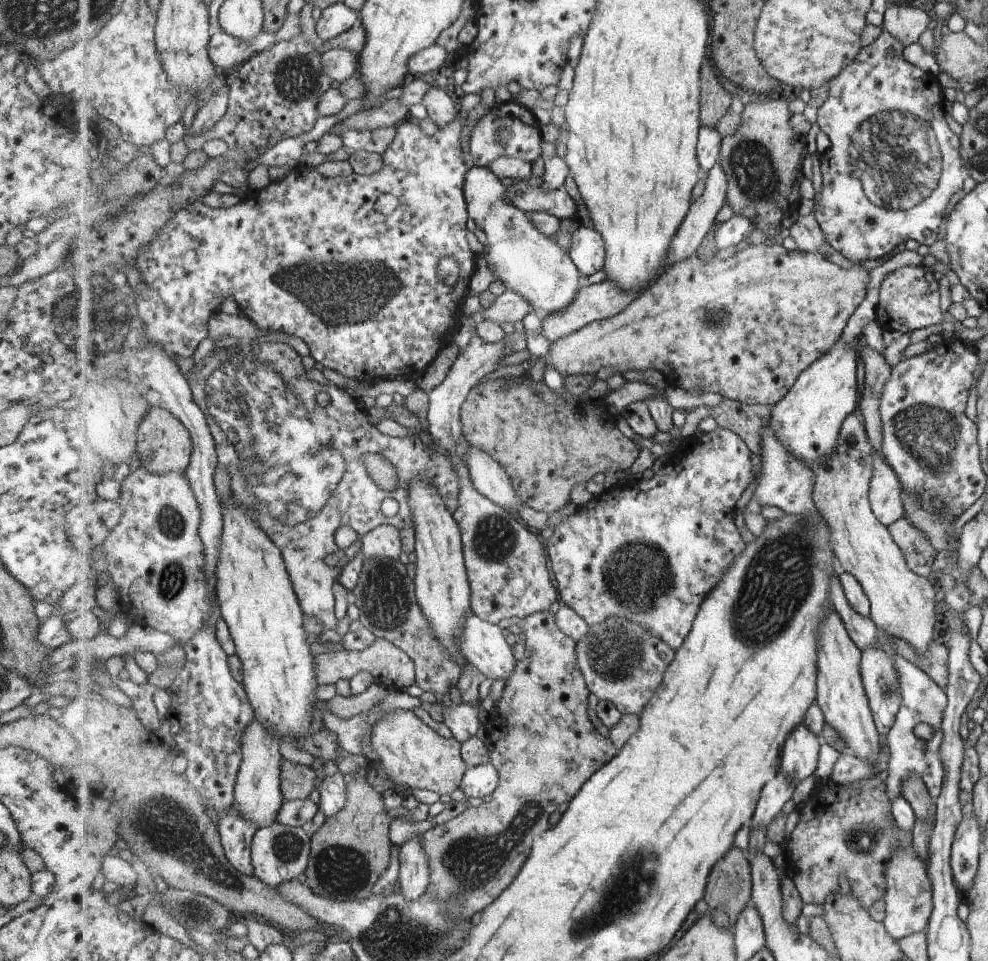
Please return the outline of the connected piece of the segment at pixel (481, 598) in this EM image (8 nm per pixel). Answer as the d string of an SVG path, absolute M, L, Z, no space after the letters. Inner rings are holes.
M467 462L459 466L460 505L454 517L462 530L466 567L472 588L472 611L496 625L509 618L526 619L545 612L557 602L557 591L551 572L546 542L538 532L489 497L472 481Z

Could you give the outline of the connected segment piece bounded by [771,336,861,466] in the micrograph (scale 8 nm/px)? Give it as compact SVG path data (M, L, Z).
M841 336L830 351L803 372L789 394L774 405L771 424L778 439L811 466L818 465L822 456L835 450L845 419L853 411L857 412L857 358L861 354L855 346L855 342L848 343Z

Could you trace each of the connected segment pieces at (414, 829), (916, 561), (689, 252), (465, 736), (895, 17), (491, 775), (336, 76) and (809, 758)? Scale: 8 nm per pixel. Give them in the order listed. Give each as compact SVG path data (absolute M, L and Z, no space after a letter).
M453 802L447 804L445 812L438 814L436 817L428 816L424 821L405 821L403 819L394 819L391 826L392 844L401 847L405 842L409 842L414 836L421 836L424 832L435 828L437 825L445 824L453 820Z
M903 517L888 527L895 542L902 548L911 570L921 576L929 576L936 552L923 536L923 532L907 517Z
M719 162L706 174L705 188L702 195L695 200L691 205L690 211L683 221L682 227L679 229L678 235L673 239L669 254L668 263L664 268L665 272L669 270L673 265L687 260L689 257L695 255L695 252L699 250L699 246L706 239L706 236L713 230L715 226L715 218L717 214L721 212L723 204L727 200L728 182L729 179L725 174L725 169L719 164Z
M463 702L459 706L451 704L449 708L441 706L442 722L450 730L452 737L465 742L477 734L477 730L484 726L481 723L481 710L478 706Z
M892 5L886 10L883 27L897 40L909 46L913 42L919 42L927 24L929 24L929 16L923 10Z
M489 762L486 765L468 768L460 784L460 790L467 797L485 798L495 792L499 781L500 774L497 772L496 766Z
M331 49L322 54L322 63L326 75L331 80L342 83L358 72L359 54L351 49Z
M804 722L795 727L784 746L781 771L797 782L813 776L821 752L819 739Z

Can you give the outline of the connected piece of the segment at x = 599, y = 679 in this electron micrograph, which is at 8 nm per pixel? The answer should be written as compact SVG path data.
M615 615L605 623L590 627L590 633L579 642L578 665L586 677L590 692L600 701L613 703L624 715L642 715L651 702L664 676L674 662L677 651L652 631L647 624Z

